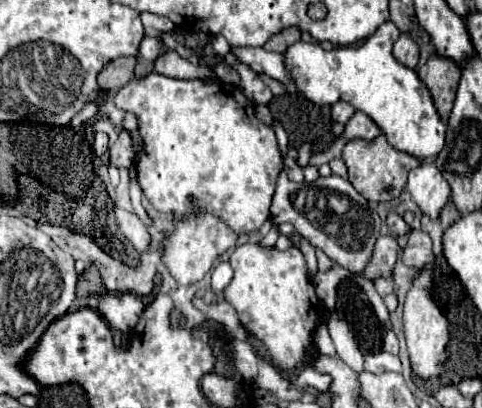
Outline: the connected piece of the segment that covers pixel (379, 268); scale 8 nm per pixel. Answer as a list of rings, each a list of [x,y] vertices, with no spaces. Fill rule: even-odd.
[[[391,235],[379,237],[373,247],[373,257],[369,259],[367,267],[359,275],[369,281],[375,281],[379,277],[389,277],[393,273],[393,265],[397,261],[397,255],[399,255],[397,241]]]

